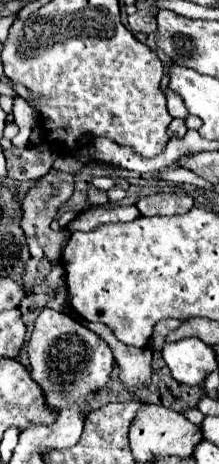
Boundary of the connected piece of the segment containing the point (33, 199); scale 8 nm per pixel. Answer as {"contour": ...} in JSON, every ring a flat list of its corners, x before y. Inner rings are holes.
{"contour":[[50,170,44,178,40,178,40,182,28,192,28,196,24,198,24,216,22,216,22,228,26,232,26,236,30,238,36,238,38,244,42,246,46,258,50,262,58,260,68,238,70,238,70,230,62,228,58,232,54,232,50,228,50,222,56,218,56,212,60,208,62,202,66,202,70,196,72,196,72,190,74,190,74,174,66,174,66,172,58,172,58,170]]}

